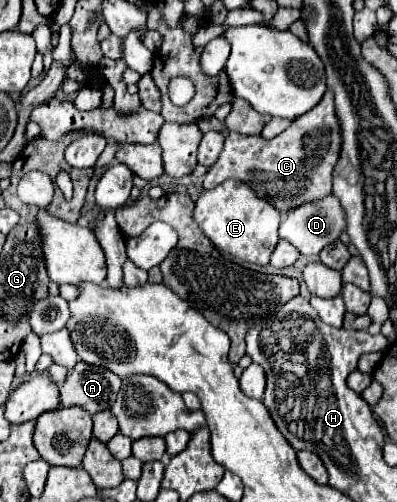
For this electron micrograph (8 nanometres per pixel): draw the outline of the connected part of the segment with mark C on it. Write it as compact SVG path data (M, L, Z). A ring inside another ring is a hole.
M327 91L317 107L313 107L307 115L295 119L291 127L287 127L271 141L263 139L261 135L247 137L239 133L229 133L225 137L225 147L219 153L219 159L203 179L203 189L213 189L225 179L235 177L247 183L261 199L269 201L279 211L287 211L301 203L323 199L331 193L331 175L339 159L339 147L339 119L335 115L333 95L331 91ZM309 167L311 177L307 177Z

